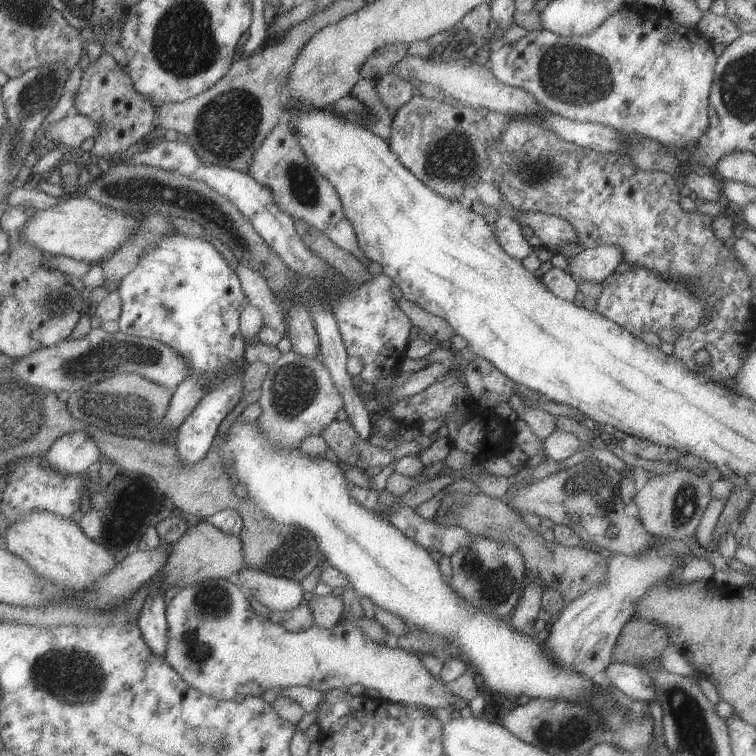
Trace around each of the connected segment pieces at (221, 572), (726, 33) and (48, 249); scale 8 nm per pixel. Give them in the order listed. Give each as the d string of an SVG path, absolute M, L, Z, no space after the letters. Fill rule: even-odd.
M201 520L199 524L191 526L177 544L171 546L171 554L165 562L165 570L161 572L161 582L167 590L167 586L179 586L185 588L193 582L201 580L229 580L233 574L239 574L239 570L245 566L243 560L243 542L239 536L229 536L215 528L213 524L207 524Z
M709 10L703 14L703 18L697 22L695 28L703 36L703 40L711 42L713 46L715 44L731 44L733 40L737 40L741 36L739 28L727 16L717 16Z
M71 198L59 200L47 210L37 210L19 230L23 244L31 244L31 248L39 248L43 254L51 256L69 256L87 264L101 264L109 260L115 250L127 240L129 234L135 232L139 222L133 216L125 216L121 212L113 212L101 204L91 202L91 198Z

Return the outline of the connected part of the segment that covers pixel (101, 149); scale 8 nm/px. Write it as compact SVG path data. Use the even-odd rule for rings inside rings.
M99 56L95 62L89 60L87 68L81 76L81 86L75 94L75 104L79 116L87 116L97 126L99 134L93 138L93 150L99 160L111 160L119 158L119 152L125 152L131 144L141 140L153 126L157 118L157 110L153 104L143 98L129 78L129 74L115 64L111 56Z

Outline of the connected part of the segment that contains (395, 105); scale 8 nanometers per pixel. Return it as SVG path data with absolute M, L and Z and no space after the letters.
M385 74L375 80L375 92L387 110L397 112L417 94L417 88L393 74Z

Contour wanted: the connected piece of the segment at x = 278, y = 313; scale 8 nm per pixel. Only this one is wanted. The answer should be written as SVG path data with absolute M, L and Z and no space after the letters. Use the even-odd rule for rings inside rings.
M237 264L235 274L241 280L241 290L249 298L249 306L255 306L263 312L263 326L257 332L257 336L247 344L251 344L251 346L255 346L255 344L277 346L279 340L287 332L285 308L283 308L285 304L271 292L269 282L261 272L247 268L243 264Z

